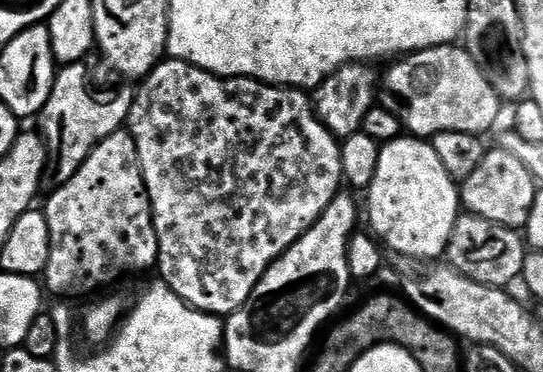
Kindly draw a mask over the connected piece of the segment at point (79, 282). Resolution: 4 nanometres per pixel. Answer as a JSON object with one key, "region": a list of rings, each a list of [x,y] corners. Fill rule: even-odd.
{"region":[[[126,129],[114,132],[92,150],[90,157],[66,181],[66,185],[51,192],[48,204],[42,207],[46,225],[50,225],[50,261],[42,276],[43,282],[56,295],[88,295],[100,291],[127,275],[140,275],[160,262],[158,233],[154,229],[154,217],[148,190],[140,172],[140,158],[136,152],[134,137]]]}

